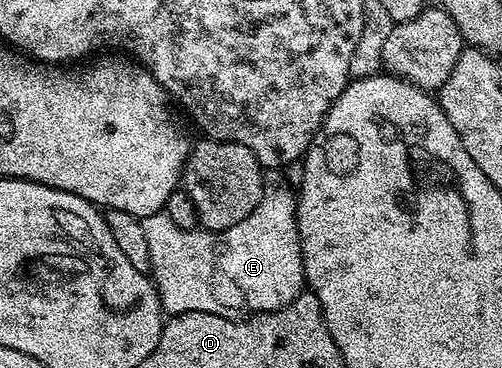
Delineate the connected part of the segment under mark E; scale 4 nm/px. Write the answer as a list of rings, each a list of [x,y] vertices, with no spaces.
[[[264,169],[264,190],[262,191],[262,199],[258,203],[258,207],[254,207],[254,211],[250,211],[250,215],[246,215],[246,219],[242,219],[242,223],[238,223],[226,231],[210,233],[208,230],[199,227],[195,229],[174,227],[174,219],[170,219],[167,213],[163,211],[143,218],[144,230],[146,231],[146,243],[150,246],[150,263],[152,264],[150,277],[155,284],[156,294],[160,297],[161,310],[168,315],[185,313],[186,311],[206,311],[210,315],[218,315],[219,317],[243,319],[253,313],[272,313],[275,309],[281,309],[289,305],[306,285],[304,280],[302,247],[300,246],[298,223],[296,222],[296,199],[297,194],[294,192],[293,186],[289,184],[288,178],[281,170]]]

